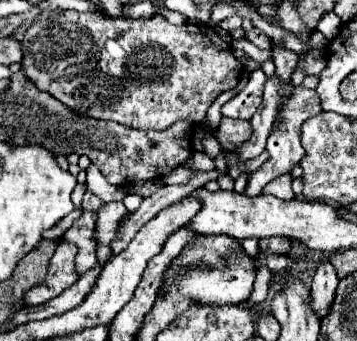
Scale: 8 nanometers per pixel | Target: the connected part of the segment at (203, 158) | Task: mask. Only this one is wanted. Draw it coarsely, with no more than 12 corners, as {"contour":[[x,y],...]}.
{"contour":[[194,152],[183,166],[197,171],[215,169],[213,159]]}

